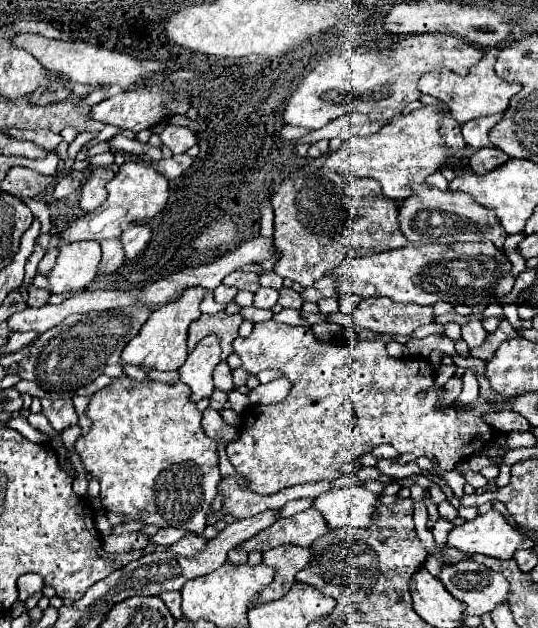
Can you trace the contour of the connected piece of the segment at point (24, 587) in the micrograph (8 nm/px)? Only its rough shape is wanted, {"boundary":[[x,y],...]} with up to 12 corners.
{"boundary":[[35,573],[17,579],[19,601],[27,601],[43,589],[43,579]]}

